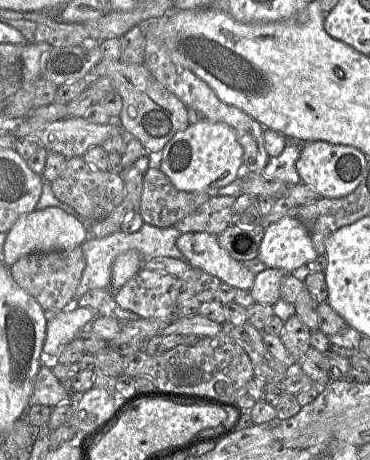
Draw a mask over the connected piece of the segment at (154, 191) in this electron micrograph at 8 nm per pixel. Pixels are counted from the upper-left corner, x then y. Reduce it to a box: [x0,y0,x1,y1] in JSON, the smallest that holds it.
[139,165,210,228]

